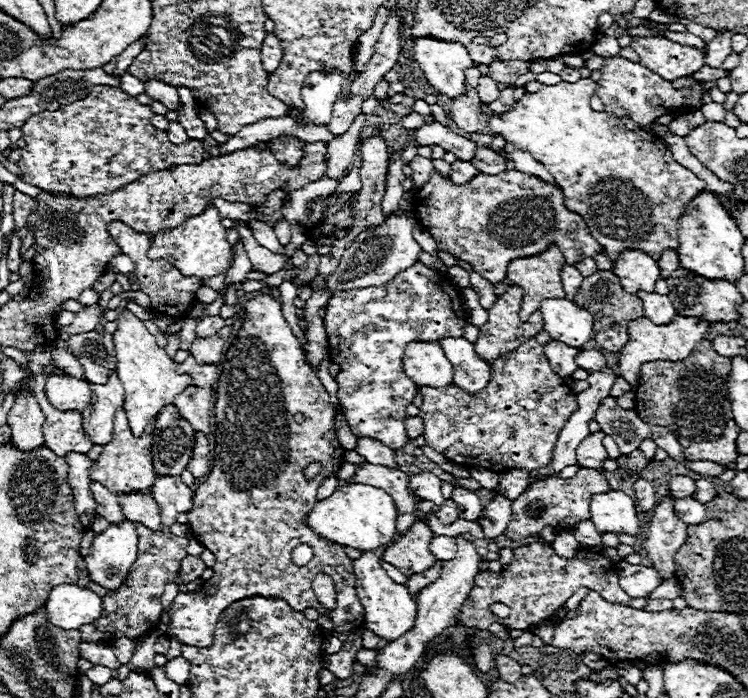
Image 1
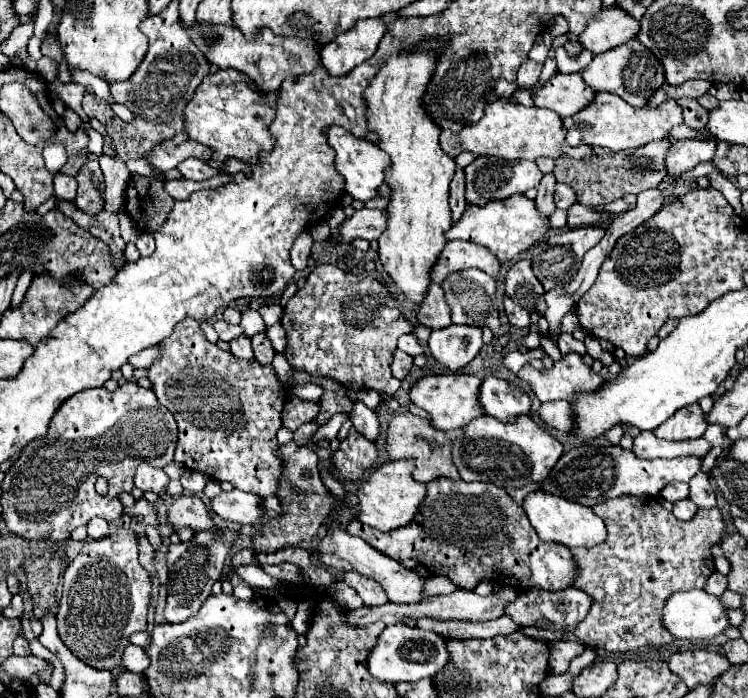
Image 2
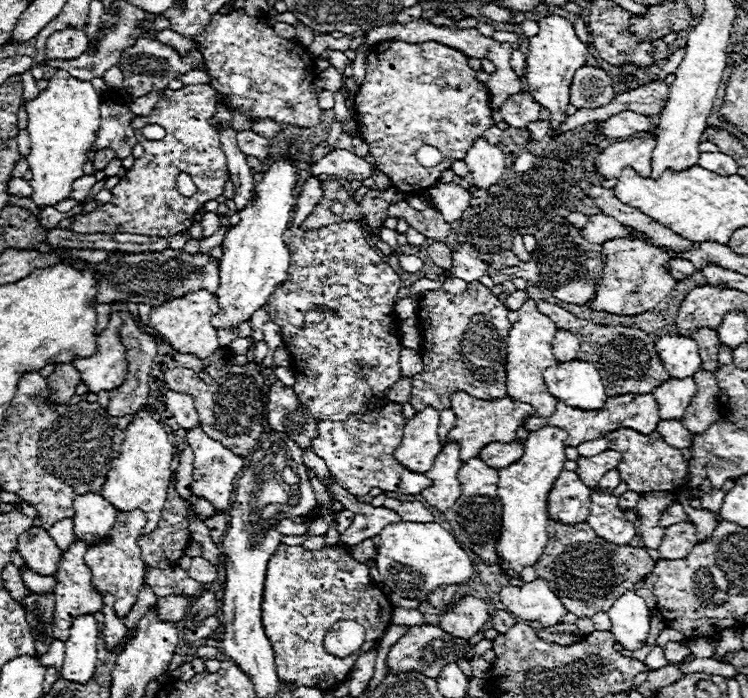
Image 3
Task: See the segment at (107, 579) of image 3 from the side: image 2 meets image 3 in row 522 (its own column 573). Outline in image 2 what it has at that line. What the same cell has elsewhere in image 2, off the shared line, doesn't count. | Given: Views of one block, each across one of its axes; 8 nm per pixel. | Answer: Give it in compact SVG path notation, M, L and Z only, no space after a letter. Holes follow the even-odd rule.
M596 92L596 98L580 110L580 114L574 114L564 120L564 126L568 130L566 140L568 144L588 144L588 146L606 146L614 152L620 150L634 150L640 148L652 140L664 140L668 132L682 124L682 110L676 104L676 100L666 100L658 108L632 108L626 104L620 96L612 92Z

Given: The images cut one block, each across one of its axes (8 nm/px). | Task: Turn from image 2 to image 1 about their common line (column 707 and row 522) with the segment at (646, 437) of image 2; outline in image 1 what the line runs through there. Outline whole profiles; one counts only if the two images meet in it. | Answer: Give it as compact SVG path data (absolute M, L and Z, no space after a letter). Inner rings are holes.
M446 500L434 514L438 516L438 520L440 520L444 526L448 526L448 524L452 524L452 522L458 520L458 510L456 510L456 504L454 504L452 500Z

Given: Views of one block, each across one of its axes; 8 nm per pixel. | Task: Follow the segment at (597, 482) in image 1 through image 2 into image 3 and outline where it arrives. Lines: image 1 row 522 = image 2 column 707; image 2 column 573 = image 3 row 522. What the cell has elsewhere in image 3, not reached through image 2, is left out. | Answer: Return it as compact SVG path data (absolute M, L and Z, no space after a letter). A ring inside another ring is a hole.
M550 522L548 536L550 542L546 552L534 564L536 574L538 578L548 580L550 588L562 600L566 610L578 618L592 618L596 612L608 612L608 608L612 608L614 600L618 600L622 592L634 588L654 568L654 560L644 548L604 542L586 522L576 526Z

